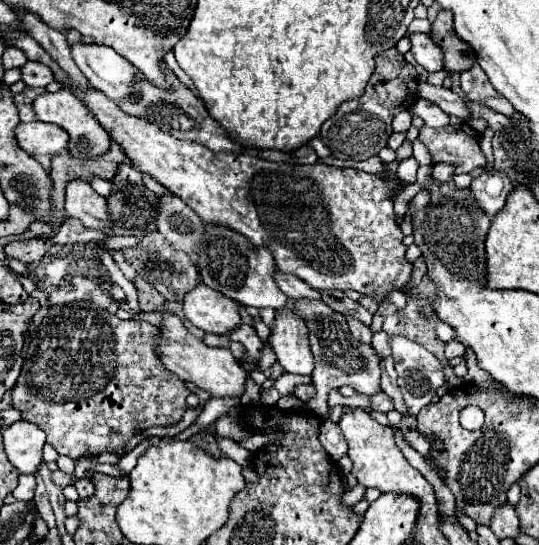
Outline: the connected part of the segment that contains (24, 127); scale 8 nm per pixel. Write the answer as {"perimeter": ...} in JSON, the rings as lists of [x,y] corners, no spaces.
{"perimeter":[[[30,121],[30,123],[18,123],[16,141],[32,157],[56,155],[58,151],[66,149],[68,133],[52,123]]]}

